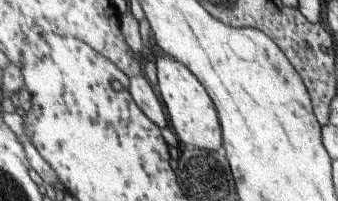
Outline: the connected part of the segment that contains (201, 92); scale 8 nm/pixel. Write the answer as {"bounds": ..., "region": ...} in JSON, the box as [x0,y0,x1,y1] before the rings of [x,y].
{"bounds":[155,56,223,150],"region":[[[159,56],[155,61],[159,92],[167,108],[169,128],[176,135],[182,150],[185,150],[183,144],[191,144],[201,150],[219,150],[223,146],[221,125],[215,105],[205,87],[176,57]]]}

